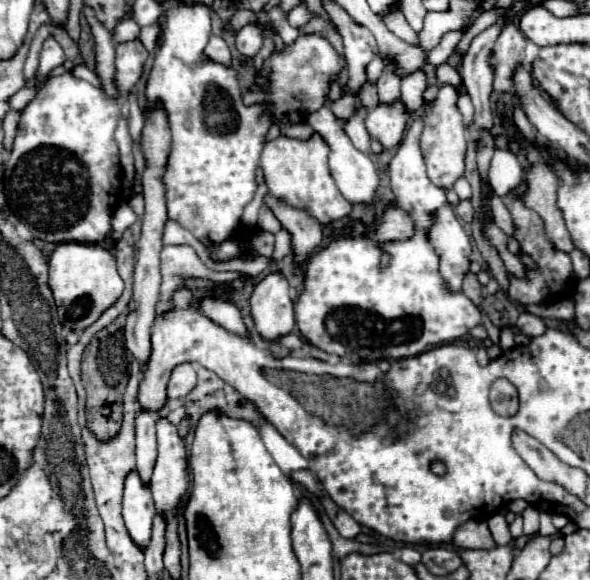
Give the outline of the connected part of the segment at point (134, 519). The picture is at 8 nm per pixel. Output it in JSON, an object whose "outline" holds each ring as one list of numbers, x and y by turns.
{"outline":[[131,472,125,480,125,494,123,494,123,520,125,528,129,530,129,536,141,550,149,544,151,538,151,526,155,518,155,506,153,498,149,494,149,486,141,484,141,478,137,472]]}

